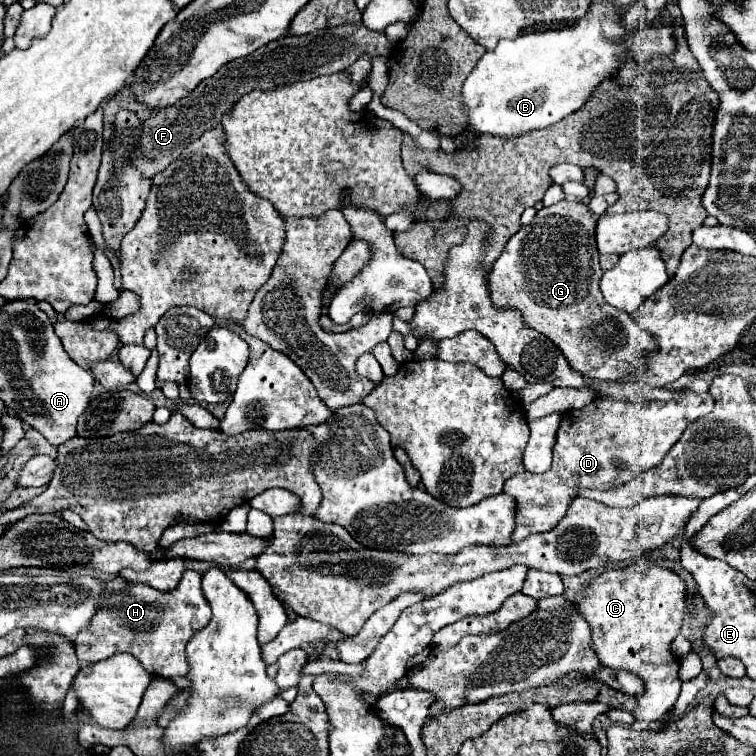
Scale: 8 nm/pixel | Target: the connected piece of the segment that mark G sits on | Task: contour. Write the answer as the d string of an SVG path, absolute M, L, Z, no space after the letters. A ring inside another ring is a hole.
M565 199L537 211L535 219L509 239L489 273L491 301L497 309L521 311L525 325L553 341L577 373L601 381L617 381L635 373L637 381L643 381L647 371L647 353L657 351L657 343L651 333L633 321L629 313L621 313L605 303L599 291L601 275L603 271L599 267L599 253L595 247L595 217L587 205Z

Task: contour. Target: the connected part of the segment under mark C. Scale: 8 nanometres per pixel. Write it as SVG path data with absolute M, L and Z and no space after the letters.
M629 565L623 569L603 571L599 577L591 579L583 589L583 599L575 603L581 617L591 627L591 649L597 653L599 663L611 669L625 669L635 673L645 681L645 695L639 701L639 709L635 711L637 719L657 721L661 719L677 701L681 679L679 679L679 659L671 653L671 643L679 635L683 625L683 609L685 609L685 583L677 573L657 567L657 565Z

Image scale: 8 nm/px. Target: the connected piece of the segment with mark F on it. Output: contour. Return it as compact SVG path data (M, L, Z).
M343 25L343 27L329 27L323 31L315 31L309 35L293 37L287 35L279 41L273 41L255 53L251 53L245 59L235 59L223 65L213 77L201 81L195 91L189 93L189 97L179 99L173 107L161 109L153 113L143 129L135 151L135 165L141 177L155 177L161 173L169 163L173 163L181 151L193 143L197 137L201 137L207 129L213 129L221 123L221 117L225 111L233 107L233 103L247 95L253 89L275 89L281 85L291 85L301 79L313 79L319 75L331 75L347 69L357 61L357 57L377 57L377 55L389 55L391 53L391 41L385 37L385 33L373 33L371 29L365 29L365 25Z

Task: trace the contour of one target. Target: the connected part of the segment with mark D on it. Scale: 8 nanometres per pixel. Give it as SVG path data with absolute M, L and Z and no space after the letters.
M685 393L679 399L671 401L649 401L645 405L633 405L627 401L615 401L615 399L595 399L589 405L581 409L573 409L569 413L561 415L561 425L557 431L557 441L553 447L553 465L549 471L535 475L535 473L517 473L511 479L505 481L505 493L515 499L517 511L515 511L515 529L511 539L523 541L525 537L533 533L543 533L553 529L561 517L565 517L567 507L577 497L577 489L615 489L617 485L629 483L633 477L637 477L641 471L657 467L667 451L679 441L685 427L699 417L705 417L713 411L713 397L709 393Z

